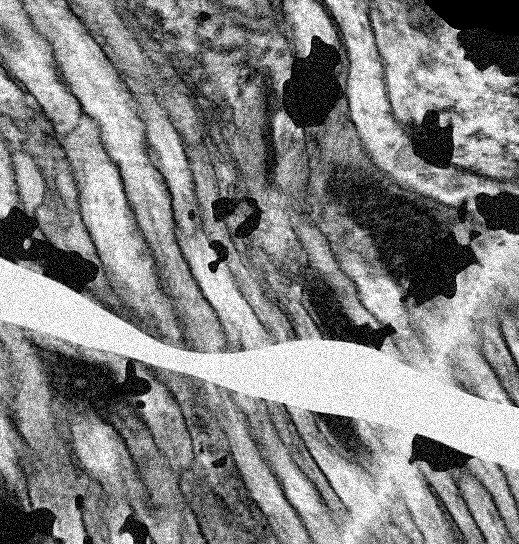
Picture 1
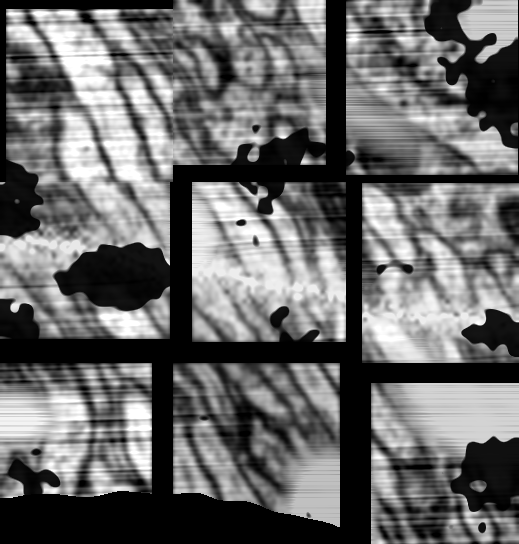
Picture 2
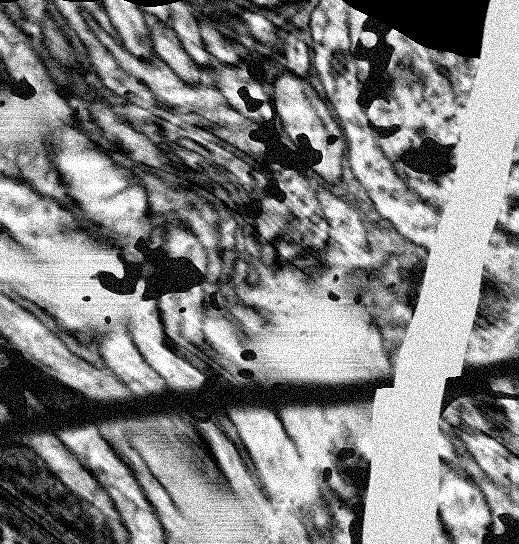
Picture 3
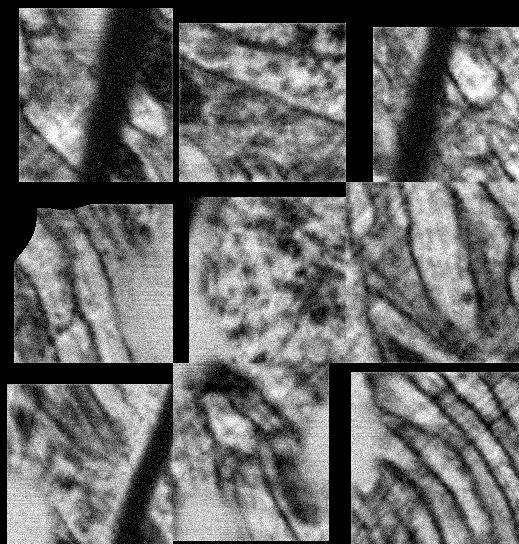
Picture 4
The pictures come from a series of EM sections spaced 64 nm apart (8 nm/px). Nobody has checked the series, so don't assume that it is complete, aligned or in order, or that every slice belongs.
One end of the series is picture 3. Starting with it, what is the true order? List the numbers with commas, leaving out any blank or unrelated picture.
3, 2, 1, 4

